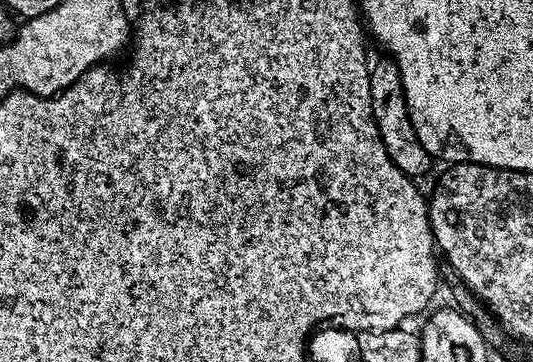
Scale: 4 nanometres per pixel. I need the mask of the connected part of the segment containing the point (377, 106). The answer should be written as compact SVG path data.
M389 57L373 63L369 73L371 87L372 115L379 128L380 138L387 147L388 157L404 174L414 179L421 179L431 169L432 156L421 143L414 130L413 121L409 115L409 105L406 103L405 89L402 87L401 72L396 61Z

